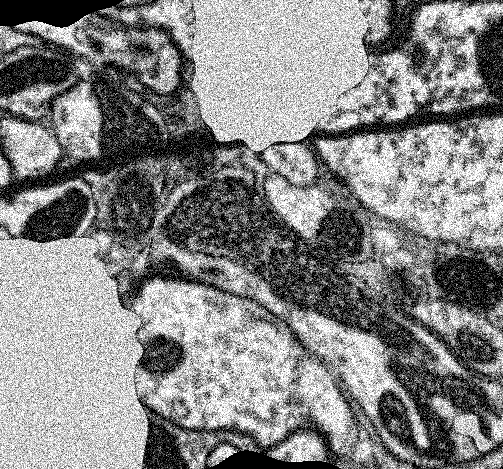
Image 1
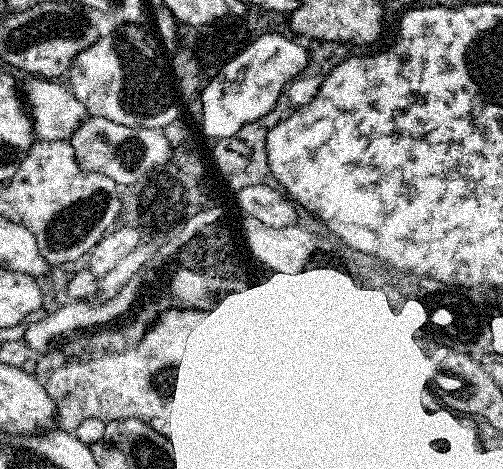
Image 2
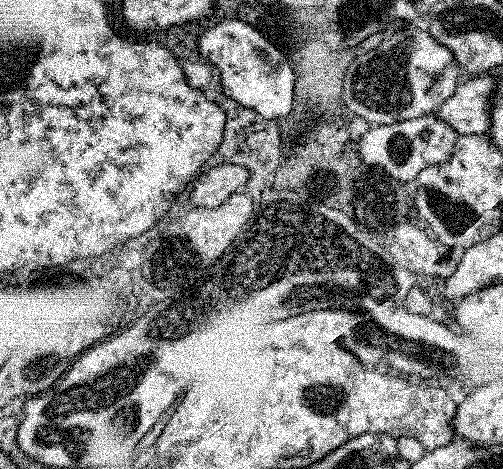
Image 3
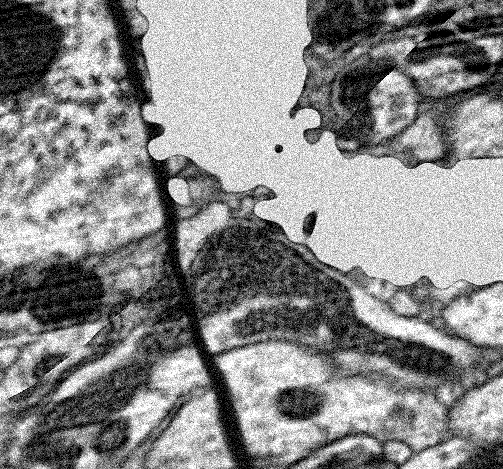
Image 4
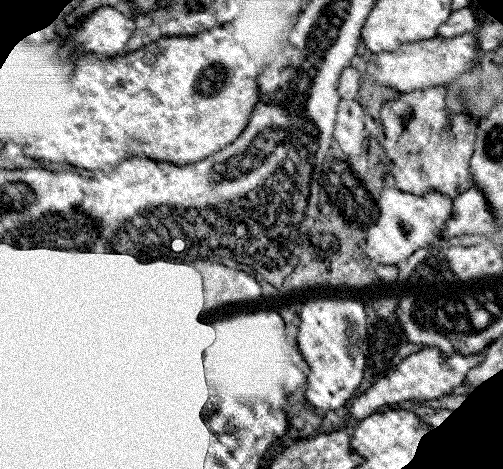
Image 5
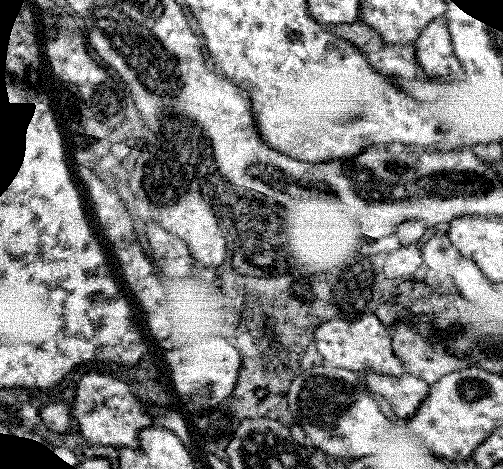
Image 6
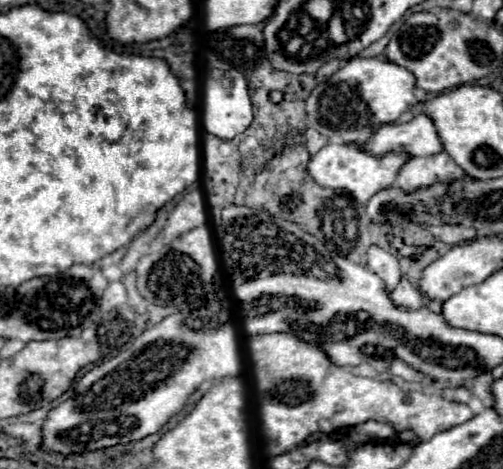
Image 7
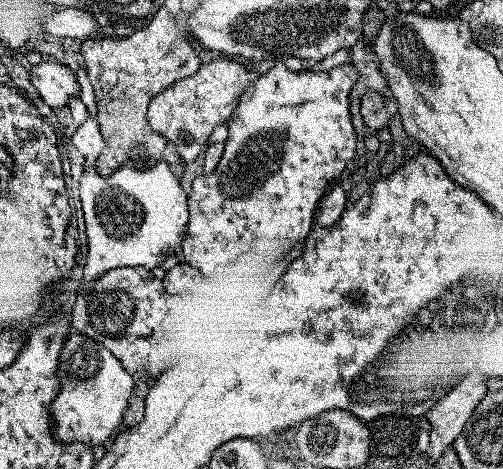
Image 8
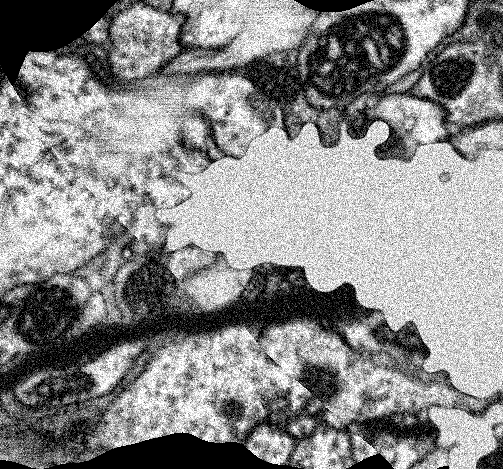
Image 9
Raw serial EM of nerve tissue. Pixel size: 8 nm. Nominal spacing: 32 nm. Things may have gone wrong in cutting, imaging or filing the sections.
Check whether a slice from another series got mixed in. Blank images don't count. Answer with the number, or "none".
8

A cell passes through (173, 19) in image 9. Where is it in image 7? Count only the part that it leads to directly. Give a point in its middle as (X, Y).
(148, 7)

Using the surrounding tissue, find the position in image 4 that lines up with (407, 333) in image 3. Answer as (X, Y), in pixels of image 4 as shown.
(394, 335)

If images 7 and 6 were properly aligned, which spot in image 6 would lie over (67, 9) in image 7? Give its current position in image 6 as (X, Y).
(34, 389)

